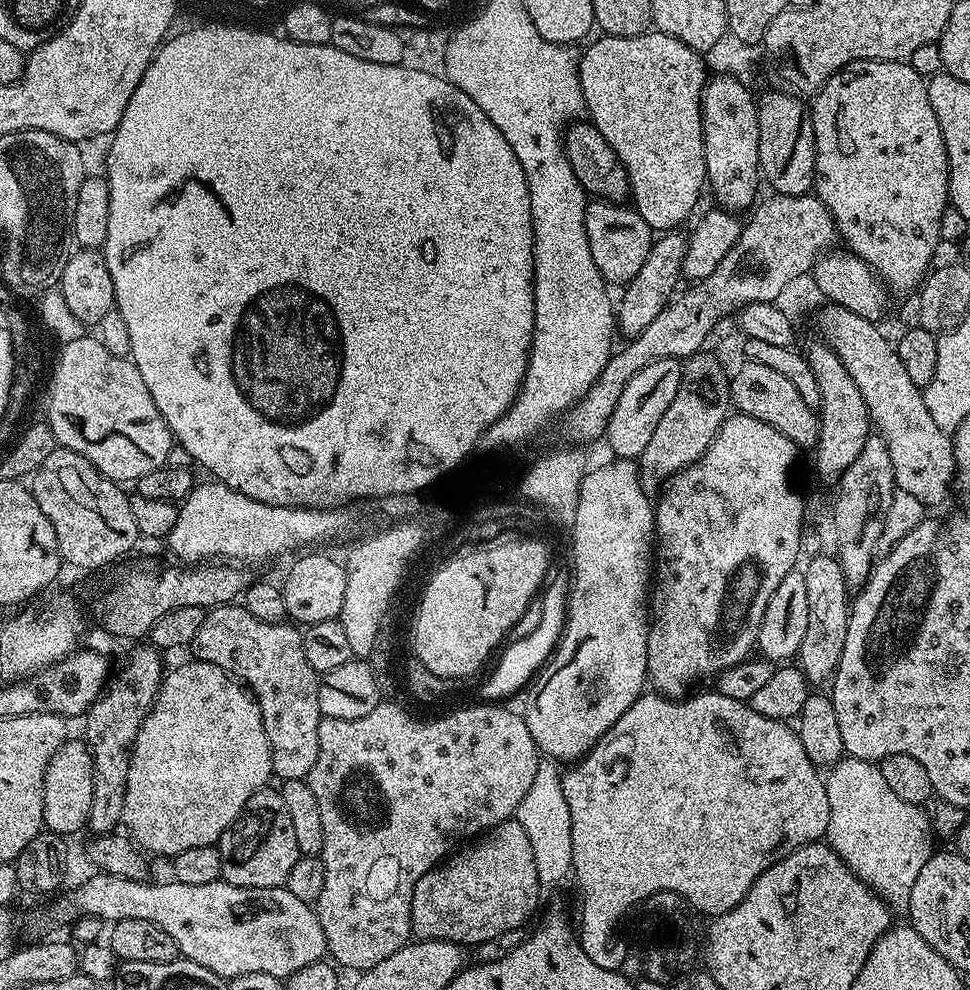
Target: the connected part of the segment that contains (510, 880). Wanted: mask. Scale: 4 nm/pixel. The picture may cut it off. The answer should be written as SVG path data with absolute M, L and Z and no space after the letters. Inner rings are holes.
M517 819L502 822L464 847L449 855L446 862L418 878L412 899L412 936L416 940L449 940L461 946L475 946L496 940L498 934L506 934L506 930L524 928L527 920L535 914L536 907L540 904L542 885L538 878L530 837Z

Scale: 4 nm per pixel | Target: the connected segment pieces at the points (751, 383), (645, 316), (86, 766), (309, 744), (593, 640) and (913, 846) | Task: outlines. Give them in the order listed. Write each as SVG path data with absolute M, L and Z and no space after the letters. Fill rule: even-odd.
M748 360L735 373L731 373L728 381L730 404L739 415L753 416L786 434L790 442L794 442L797 449L815 449L816 439L820 436L820 422L817 409L806 406L802 402L802 394L794 390L793 384L778 374L778 370L770 370L770 366L762 366L762 362Z
M673 230L657 235L652 241L650 254L646 254L646 262L642 265L642 270L634 274L632 281L623 285L624 292L618 296L618 303L615 305L616 326L619 335L624 338L631 338L642 334L658 314L668 307L674 299L674 293L677 291L676 283L682 280L682 262L686 258L686 248L688 246L688 237L683 231Z
M69 738L54 754L54 758L50 758L50 766L46 766L42 802L44 828L50 832L57 832L62 837L71 837L71 832L83 829L87 825L90 798L94 798L92 752L83 739Z
M233 602L205 611L202 627L190 645L195 659L218 666L255 696L272 751L272 774L280 782L305 779L318 762L320 676L306 662L303 641L299 627L288 622L258 622L254 614Z
M619 458L609 459L609 464L600 464L596 469L585 471L584 480L580 483L580 487L576 493L576 503L578 504L578 510L574 514L574 522L570 526L570 532L572 532L572 552L576 555L576 576L574 572L574 579L570 584L570 595L568 597L568 623L564 625L564 635L560 637L559 644L556 645L555 652L552 653L547 664L540 669L538 675L535 677L534 683L527 689L526 695L528 695L528 705L522 708L522 715L526 726L530 730L530 734L534 738L537 748L541 753L546 756L552 756L556 762L563 762L562 760L569 760L568 762L575 762L580 757L587 754L592 747L598 743L601 738L606 734L606 730L610 730L610 726L614 726L614 722L618 722L618 718L622 718L622 714L626 714L626 710L630 710L630 706L634 706L634 702L645 691L646 681L648 680L648 626L650 623L650 581L654 576L654 537L656 534L656 513L654 511L653 501L650 499L649 493L645 492L642 482L640 481L640 469L633 461L622 460Z
M853 756L831 765L826 776L830 826L826 843L846 862L846 866L872 891L884 899L889 909L907 909L910 890L922 866L934 854L932 824L925 809L902 802L873 761Z

